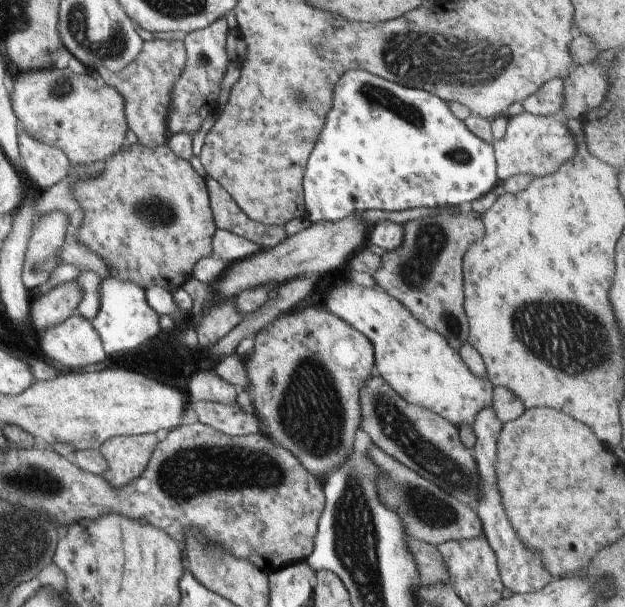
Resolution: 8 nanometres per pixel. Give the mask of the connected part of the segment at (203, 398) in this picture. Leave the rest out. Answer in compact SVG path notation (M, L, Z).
M199 369L192 374L188 385L190 403L219 402L236 403L239 390L222 379L215 370Z

